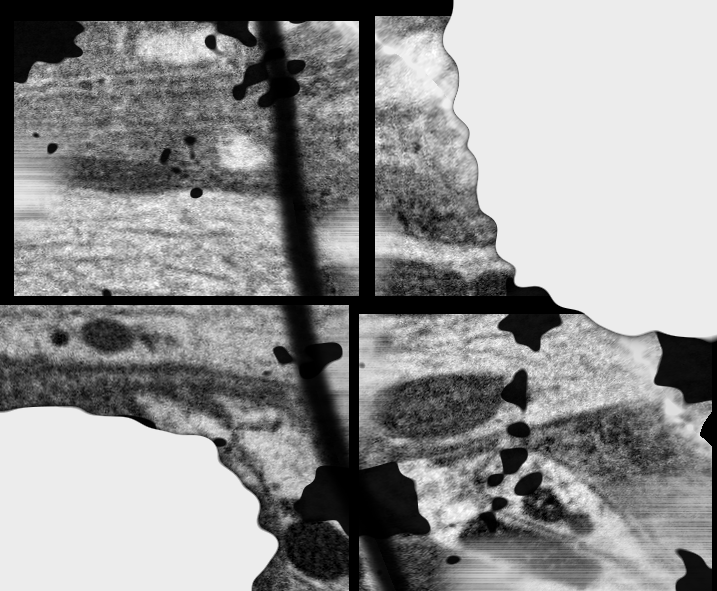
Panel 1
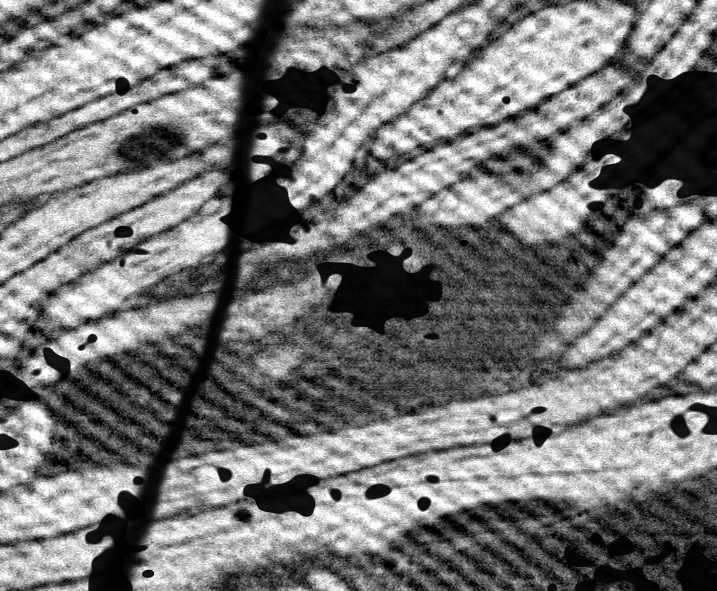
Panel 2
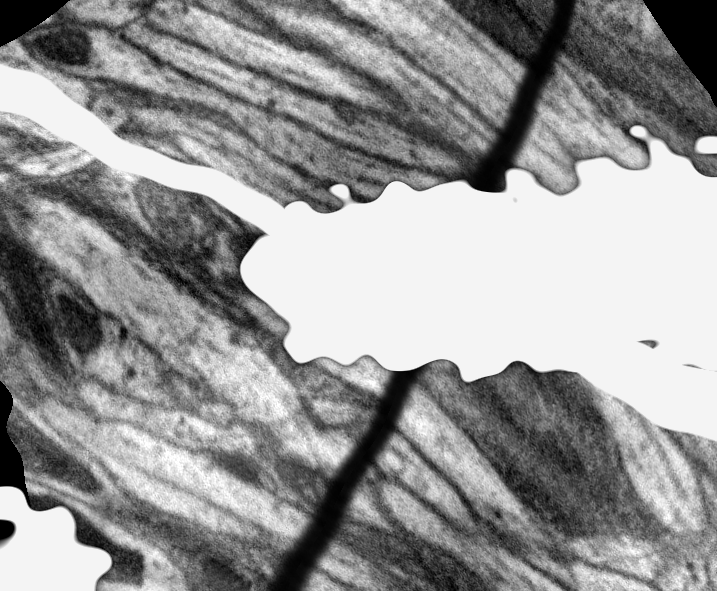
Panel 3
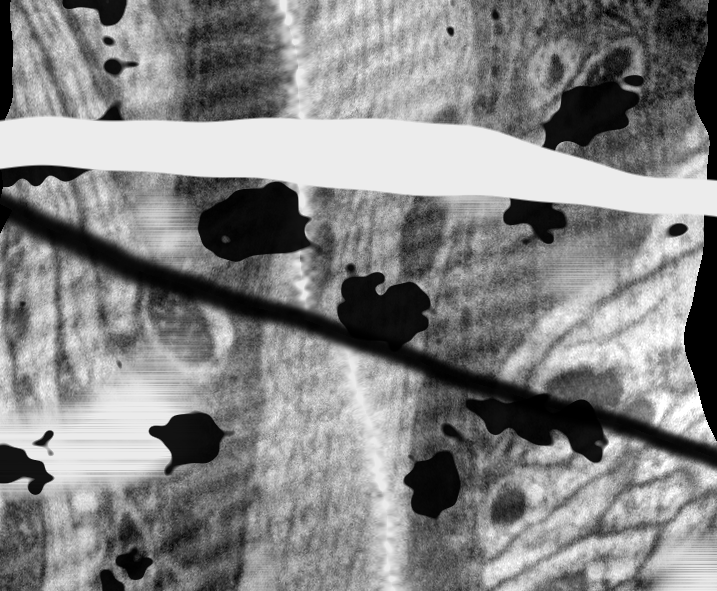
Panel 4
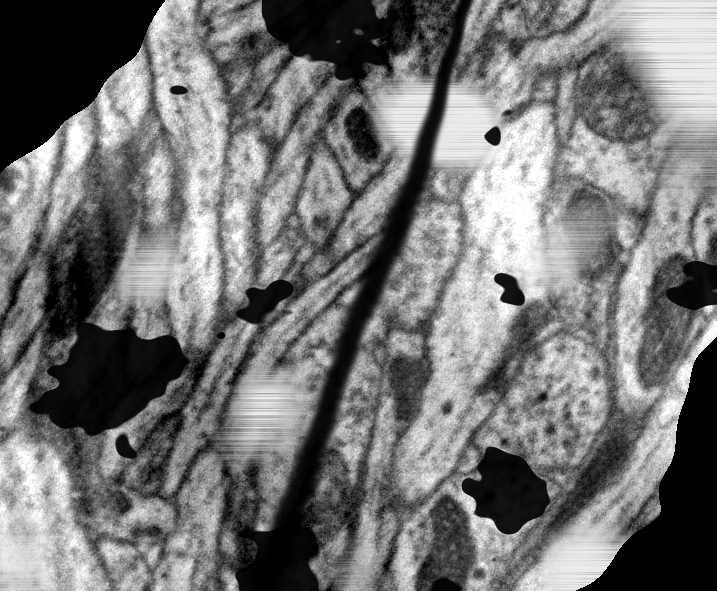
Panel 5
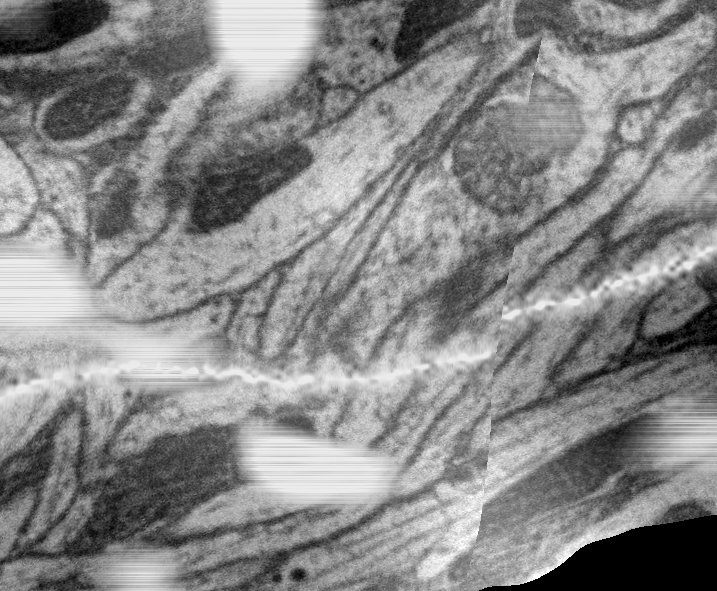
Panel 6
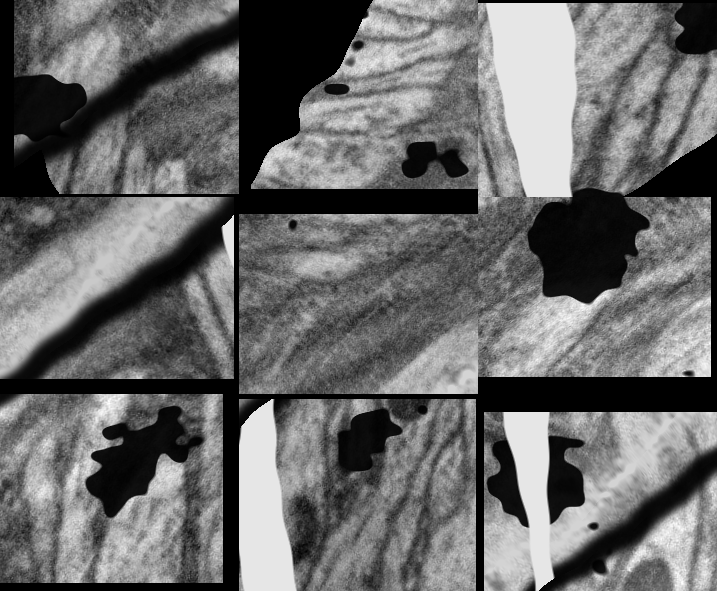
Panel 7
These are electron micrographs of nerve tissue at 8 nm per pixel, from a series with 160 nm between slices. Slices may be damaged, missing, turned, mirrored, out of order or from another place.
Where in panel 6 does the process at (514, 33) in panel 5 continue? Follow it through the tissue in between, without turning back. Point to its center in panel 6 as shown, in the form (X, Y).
(60, 487)

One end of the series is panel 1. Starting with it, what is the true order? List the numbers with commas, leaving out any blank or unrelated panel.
1, 4, 7, 2, 3, 6, 5

